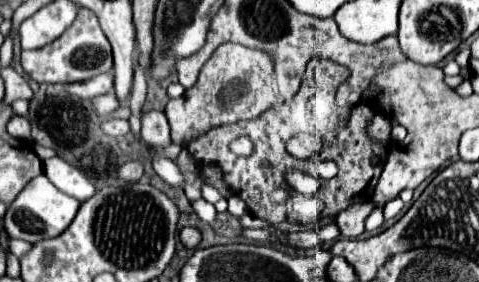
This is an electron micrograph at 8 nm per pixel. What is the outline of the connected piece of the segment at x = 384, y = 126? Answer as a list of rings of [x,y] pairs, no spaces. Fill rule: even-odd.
[[[382,114],[374,116],[374,124],[370,124],[370,136],[378,136],[378,140],[386,140],[386,144],[388,144],[390,130],[392,130],[392,124],[386,116],[382,116]]]

